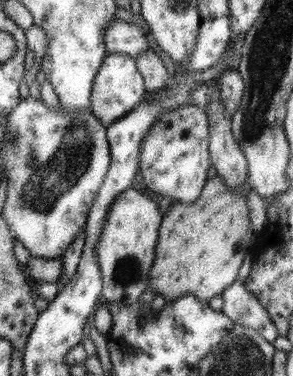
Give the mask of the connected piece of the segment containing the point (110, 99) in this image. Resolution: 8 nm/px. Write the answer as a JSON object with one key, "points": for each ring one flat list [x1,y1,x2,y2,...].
{"points":[[109,53,105,56,104,64,95,78,95,86,92,87,91,112,99,117,101,124,107,128,112,122,123,118,132,110,139,107,147,98,147,86,144,77,136,65,136,60,131,56]]}

